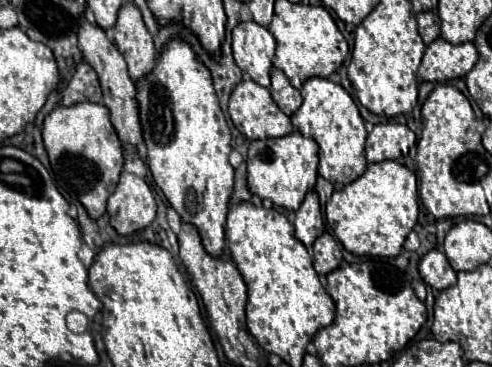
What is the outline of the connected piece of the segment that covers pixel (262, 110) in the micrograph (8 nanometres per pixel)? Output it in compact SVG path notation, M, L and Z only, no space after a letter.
M243 79L229 97L233 125L249 139L283 137L293 131L291 119L275 105L269 89Z

